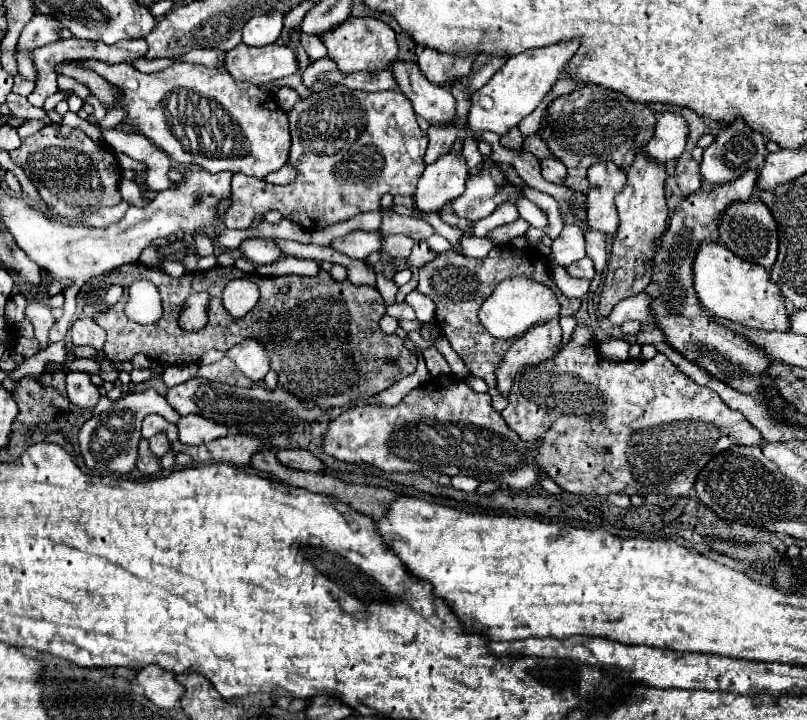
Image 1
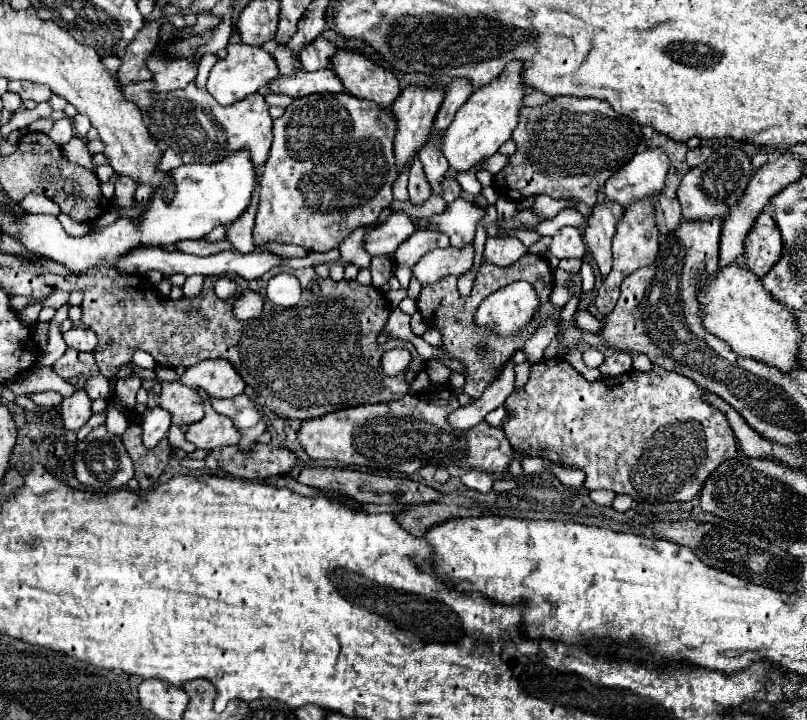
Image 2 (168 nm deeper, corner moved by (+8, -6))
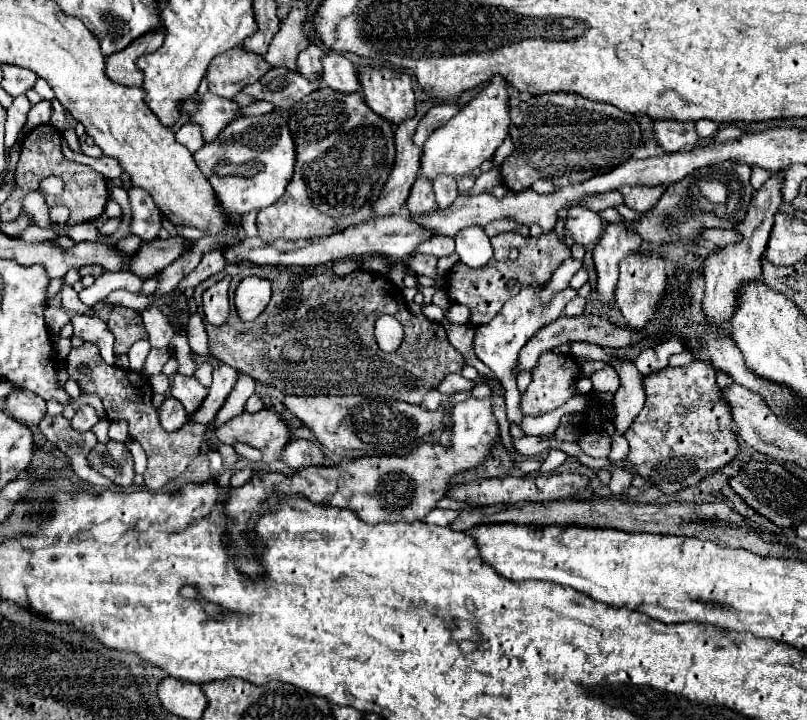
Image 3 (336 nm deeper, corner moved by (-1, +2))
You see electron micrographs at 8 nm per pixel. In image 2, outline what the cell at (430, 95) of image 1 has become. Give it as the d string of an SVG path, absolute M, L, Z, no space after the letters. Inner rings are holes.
M440 135L430 139L426 143L426 147L422 147L418 153L418 159L422 161L426 179L428 179L430 189L432 189L432 195L436 195L436 197L442 195L442 181L446 179L446 175L450 171L448 161L444 159L444 155L438 149L438 143L440 143Z

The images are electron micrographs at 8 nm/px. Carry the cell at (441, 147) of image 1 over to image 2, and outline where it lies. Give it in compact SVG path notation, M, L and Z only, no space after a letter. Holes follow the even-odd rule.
M414 159L414 163L410 165L410 183L408 183L408 193L410 193L410 201L412 205L420 205L430 197L430 187L426 183L426 175L422 171L422 163L418 159Z

